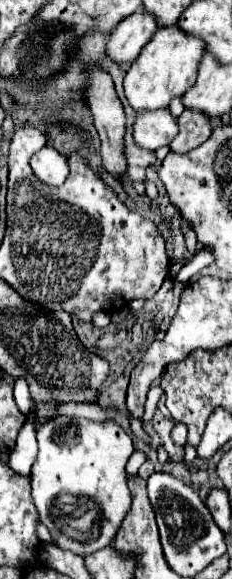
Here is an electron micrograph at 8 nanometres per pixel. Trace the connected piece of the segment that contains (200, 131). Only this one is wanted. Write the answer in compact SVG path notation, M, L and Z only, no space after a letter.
M185 110L177 118L177 126L179 126L179 134L169 144L169 150L177 152L177 154L185 154L185 152L197 148L211 134L207 116L199 116L199 112L187 112Z

